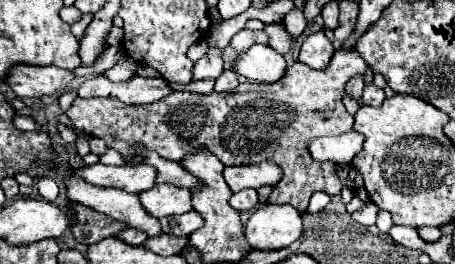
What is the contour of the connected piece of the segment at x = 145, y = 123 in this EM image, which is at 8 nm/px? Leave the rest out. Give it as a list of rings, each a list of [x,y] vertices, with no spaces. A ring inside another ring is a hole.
[[[336,51],[326,69],[316,71],[296,61],[292,67],[286,69],[286,77],[282,77],[282,81],[274,81],[274,85],[242,83],[232,93],[214,91],[210,95],[174,91],[150,105],[122,105],[122,101],[118,99],[74,99],[72,107],[66,111],[66,117],[70,119],[72,127],[92,137],[100,137],[106,147],[116,149],[126,161],[134,153],[136,145],[144,145],[146,149],[156,151],[162,159],[176,163],[180,163],[182,157],[190,153],[190,149],[200,149],[200,145],[216,155],[224,165],[250,165],[272,159],[276,165],[282,167],[284,175],[282,181],[272,189],[268,203],[288,203],[298,211],[306,211],[312,193],[326,191],[328,195],[338,195],[342,191],[342,185],[334,175],[336,165],[314,161],[306,149],[306,143],[320,135],[342,135],[346,131],[352,131],[354,119],[346,117],[342,95],[348,79],[354,75],[364,75],[364,71],[366,61],[358,55],[358,51]]]

